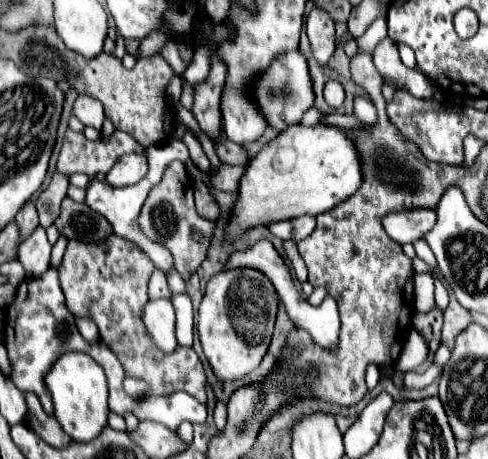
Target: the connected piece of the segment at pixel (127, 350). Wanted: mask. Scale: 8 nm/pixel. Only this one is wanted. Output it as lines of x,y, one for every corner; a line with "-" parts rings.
111,234
101,244
85,244
79,240
69,240
67,252
59,266
59,282
67,300
67,308
73,316
91,318
101,334
101,340
109,344
127,376
141,378
149,384
147,396
163,396
173,392
187,392
199,402
207,400
205,394
205,372
199,356
193,348
177,346
169,356
155,350
143,322
141,310
147,304
147,282
153,274
153,262
145,252
115,234

